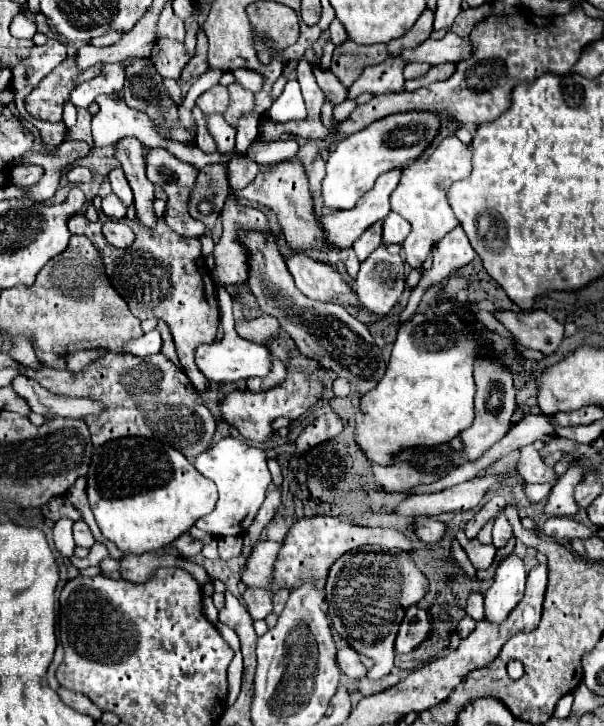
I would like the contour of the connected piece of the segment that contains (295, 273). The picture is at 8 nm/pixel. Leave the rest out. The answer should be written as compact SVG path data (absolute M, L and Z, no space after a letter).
M294 254L286 260L288 270L296 282L296 288L308 298L320 302L344 302L350 306L360 306L356 292L342 280L340 272L336 272L330 264L316 262L304 254Z

